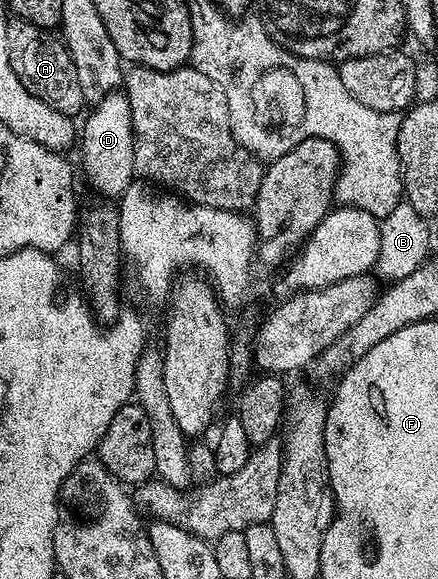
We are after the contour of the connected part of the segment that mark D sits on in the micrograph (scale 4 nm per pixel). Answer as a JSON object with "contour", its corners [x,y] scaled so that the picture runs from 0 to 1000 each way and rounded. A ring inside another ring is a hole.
{"contour":[[[263,159],[231,169],[212,185],[205,199],[194,199],[196,212],[183,218],[183,245],[187,238],[187,287],[196,292],[196,307],[205,321],[217,328],[217,337],[242,345],[267,345],[308,313],[311,295],[306,290],[306,223],[301,221],[301,193],[288,171],[285,161]]]}

